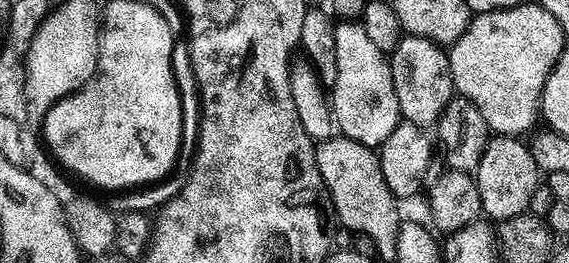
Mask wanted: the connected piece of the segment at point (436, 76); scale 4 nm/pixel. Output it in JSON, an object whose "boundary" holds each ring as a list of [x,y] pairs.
{"boundary":[[[407,35],[400,40],[395,50],[390,52],[389,58],[400,116],[418,127],[434,128],[457,95],[453,85],[453,73],[449,69],[448,52],[438,43],[416,35]]]}

